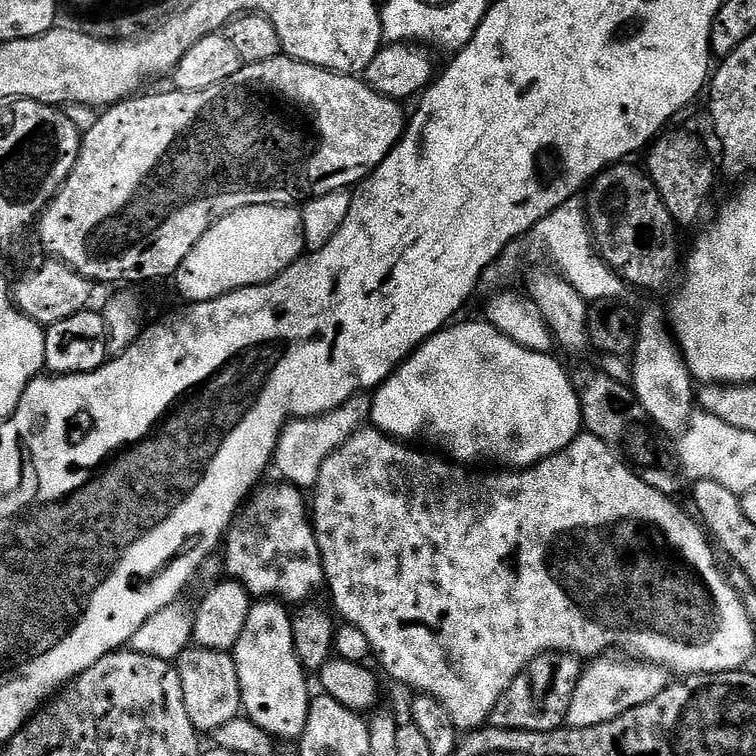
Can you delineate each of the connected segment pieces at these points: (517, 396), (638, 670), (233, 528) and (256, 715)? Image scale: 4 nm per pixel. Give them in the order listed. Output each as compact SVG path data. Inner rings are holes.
M481 322L481 324L456 324L445 327L443 330L430 337L425 344L420 345L379 388L375 389L372 396L371 423L401 442L416 442L412 440L425 440L428 444L433 444L445 457L459 462L464 466L476 466L479 460L485 460L492 466L503 466L508 470L527 470L534 464L540 463L547 456L553 456L555 452L561 452L570 442L581 435L582 421L580 418L580 399L576 393L576 385L571 375L564 373L564 368L555 360L555 355L547 352L535 352L529 348L518 346L506 334L502 334L493 324Z
M596 662L593 668L585 667L580 674L580 681L574 690L574 698L570 698L570 710L566 721L569 728L589 728L590 726L598 726L602 722L610 722L614 718L618 718L622 714L626 714L630 710L634 710L638 706L642 706L646 702L650 702L650 698L654 698L666 687L666 679L663 673L657 671L655 667L633 664L634 666L624 666L622 664L600 664L604 662Z
M275 483L269 488L261 487L251 503L232 521L222 544L224 568L232 575L229 577L248 592L249 597L279 598L292 605L303 598L304 591L308 588L308 580L319 581L323 577L324 568L316 541L316 531L312 529L310 508L306 503L305 493L290 483Z
M280 602L253 603L248 610L246 626L242 626L242 638L238 638L236 643L234 659L243 715L269 732L277 741L296 742L304 735L308 721L309 677L294 650L292 616L287 610Z

